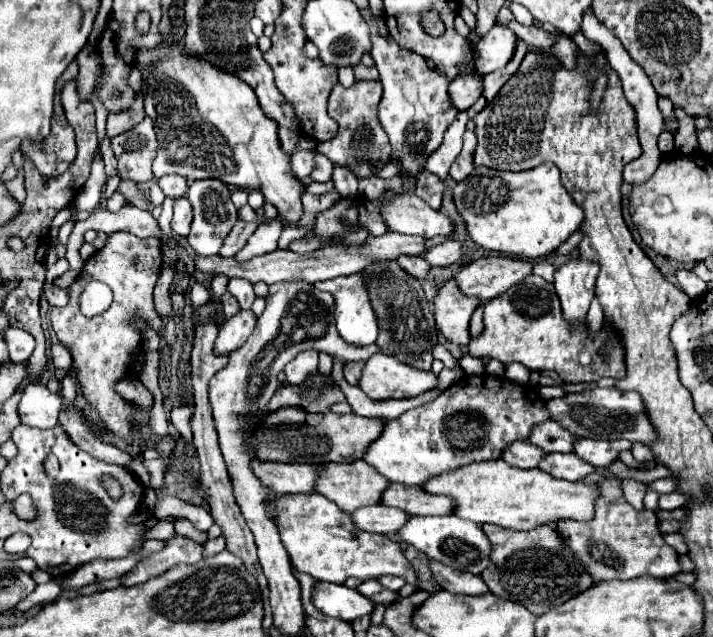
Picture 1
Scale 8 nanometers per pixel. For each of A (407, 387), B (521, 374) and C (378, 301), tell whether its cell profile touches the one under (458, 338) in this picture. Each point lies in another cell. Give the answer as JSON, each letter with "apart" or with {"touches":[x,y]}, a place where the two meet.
{"A":"apart","B":"apart","C":{"touches":[434,319]}}

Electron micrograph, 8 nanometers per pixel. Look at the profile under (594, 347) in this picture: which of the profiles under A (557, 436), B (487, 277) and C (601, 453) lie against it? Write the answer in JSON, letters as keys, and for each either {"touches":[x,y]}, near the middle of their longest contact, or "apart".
{"A":"apart","B":{"touches":[508,289]},"C":"apart"}

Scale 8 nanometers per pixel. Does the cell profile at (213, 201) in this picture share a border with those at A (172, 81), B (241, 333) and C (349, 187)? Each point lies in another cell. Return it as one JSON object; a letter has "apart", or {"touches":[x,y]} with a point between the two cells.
{"A":{"touches":[210,178]},"B":"apart","C":"apart"}

